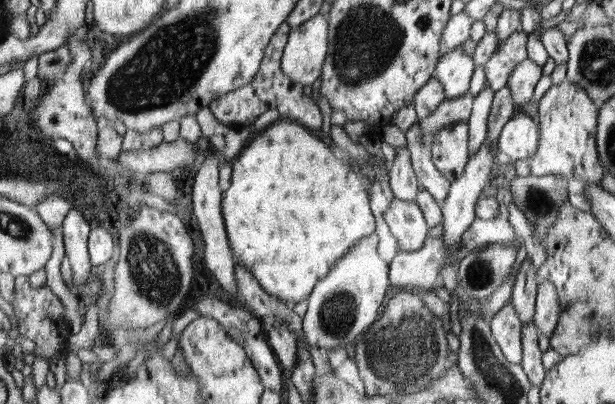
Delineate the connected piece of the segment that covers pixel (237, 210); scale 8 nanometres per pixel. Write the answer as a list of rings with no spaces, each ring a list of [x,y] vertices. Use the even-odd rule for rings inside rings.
[[[275,122],[264,128],[263,132],[256,136],[248,147],[245,147],[236,160],[231,162],[233,168],[230,186],[225,190],[223,202],[223,214],[225,218],[225,227],[229,241],[231,242],[231,251],[234,254],[234,260],[239,265],[248,267],[264,287],[264,292],[268,296],[272,296],[282,301],[293,301],[295,304],[302,302],[311,297],[317,283],[328,273],[331,272],[333,266],[337,264],[355,246],[359,244],[365,236],[371,236],[376,230],[376,222],[374,216],[370,212],[370,196],[368,190],[364,190],[362,180],[358,178],[358,172],[344,160],[336,158],[332,148],[324,142],[320,142],[318,138],[314,138],[306,128],[302,128],[299,123],[283,123]]]

